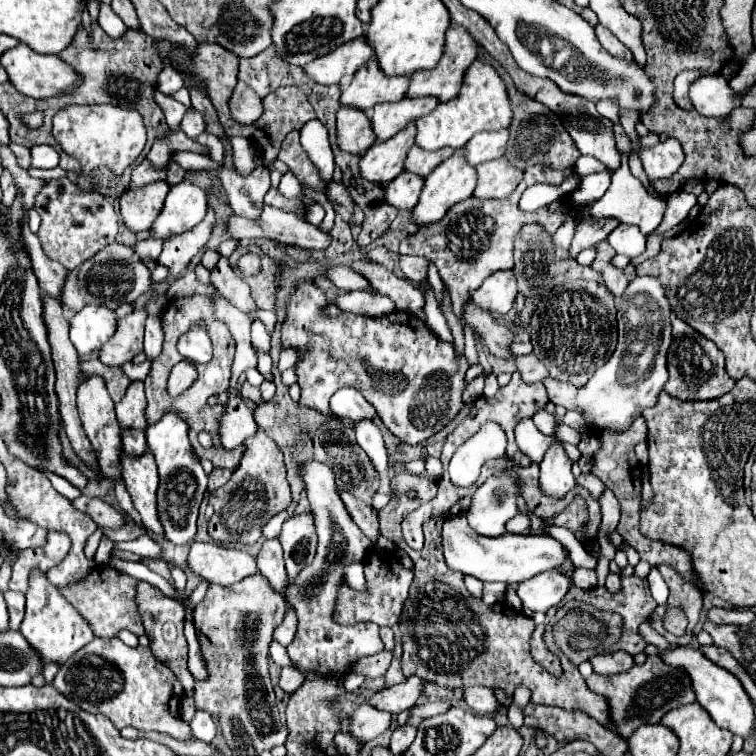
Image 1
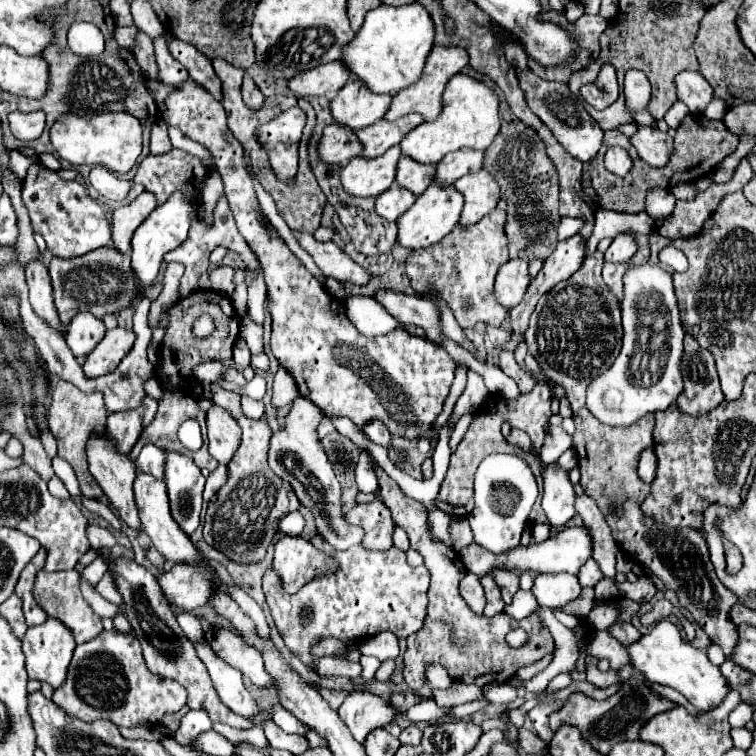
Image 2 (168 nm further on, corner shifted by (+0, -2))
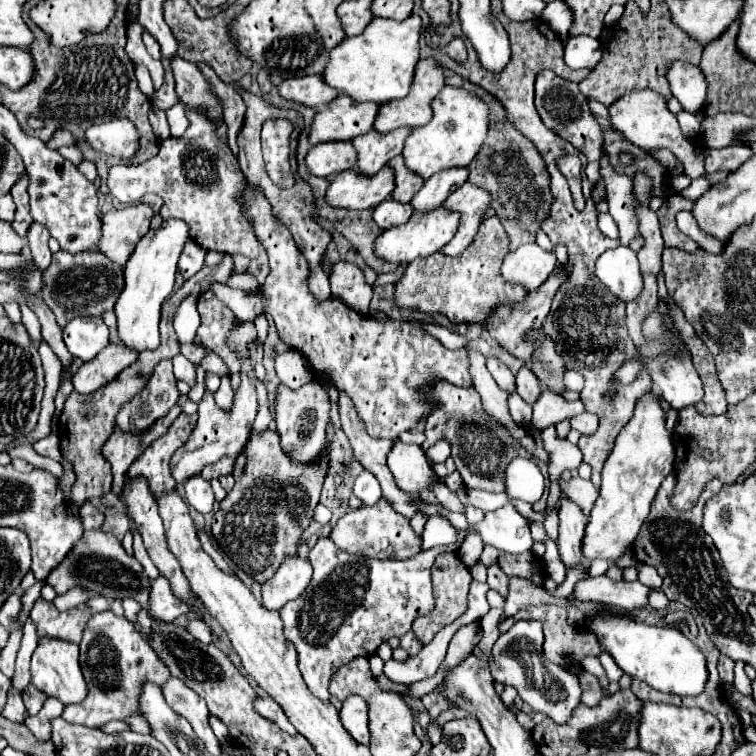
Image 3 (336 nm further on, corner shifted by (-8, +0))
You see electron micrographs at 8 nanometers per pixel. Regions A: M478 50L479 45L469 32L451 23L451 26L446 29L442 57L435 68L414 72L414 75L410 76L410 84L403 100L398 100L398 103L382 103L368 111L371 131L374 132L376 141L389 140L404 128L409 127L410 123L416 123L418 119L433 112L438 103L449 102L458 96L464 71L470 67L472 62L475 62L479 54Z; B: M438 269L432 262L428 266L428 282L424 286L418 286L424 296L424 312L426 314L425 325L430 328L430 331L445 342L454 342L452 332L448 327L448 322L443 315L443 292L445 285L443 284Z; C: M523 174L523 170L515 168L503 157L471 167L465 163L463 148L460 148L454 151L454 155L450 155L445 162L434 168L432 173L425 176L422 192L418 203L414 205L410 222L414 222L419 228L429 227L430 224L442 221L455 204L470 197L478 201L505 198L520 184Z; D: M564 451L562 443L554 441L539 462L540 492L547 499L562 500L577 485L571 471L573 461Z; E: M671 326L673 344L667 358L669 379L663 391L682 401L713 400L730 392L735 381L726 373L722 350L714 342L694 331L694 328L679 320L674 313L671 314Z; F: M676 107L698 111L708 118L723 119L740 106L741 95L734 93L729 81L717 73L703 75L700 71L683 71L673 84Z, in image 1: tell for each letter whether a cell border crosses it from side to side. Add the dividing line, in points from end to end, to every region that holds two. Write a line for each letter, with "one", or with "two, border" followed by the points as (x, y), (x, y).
A: two, border (404, 97), (432, 96), (439, 102)
B: two, border (429, 281), (436, 304), (441, 310)
C: two, border (475, 167), (474, 174), (476, 180), (472, 196)
D: one
E: one
F: two, border (703, 75), (697, 77), (688, 86), (688, 97), (694, 109)

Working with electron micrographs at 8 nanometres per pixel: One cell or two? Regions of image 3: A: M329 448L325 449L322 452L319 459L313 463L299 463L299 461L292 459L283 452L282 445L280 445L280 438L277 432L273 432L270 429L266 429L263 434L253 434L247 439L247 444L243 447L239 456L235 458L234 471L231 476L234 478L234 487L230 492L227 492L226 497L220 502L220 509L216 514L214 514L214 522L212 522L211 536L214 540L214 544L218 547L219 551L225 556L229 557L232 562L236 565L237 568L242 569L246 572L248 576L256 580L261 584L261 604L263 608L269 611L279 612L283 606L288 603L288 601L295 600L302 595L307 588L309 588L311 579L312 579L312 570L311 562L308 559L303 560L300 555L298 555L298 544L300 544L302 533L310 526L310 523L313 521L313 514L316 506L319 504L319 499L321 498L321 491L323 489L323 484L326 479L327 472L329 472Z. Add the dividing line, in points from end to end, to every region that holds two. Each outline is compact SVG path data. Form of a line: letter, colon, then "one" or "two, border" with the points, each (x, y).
A: two, border (297, 555), (288, 556), (261, 585)

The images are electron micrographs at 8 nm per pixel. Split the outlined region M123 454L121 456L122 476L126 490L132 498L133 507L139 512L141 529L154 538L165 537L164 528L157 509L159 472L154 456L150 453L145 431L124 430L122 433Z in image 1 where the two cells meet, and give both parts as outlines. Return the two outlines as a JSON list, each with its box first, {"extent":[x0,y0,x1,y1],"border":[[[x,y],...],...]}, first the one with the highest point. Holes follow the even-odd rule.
[{"extent":[122,430,149,456],"border":[[[124,430],[122,433],[123,453],[127,456],[142,456],[149,452],[145,431]]]},{"extent":[121,452,165,538],"border":[[[149,452],[142,456],[121,456],[122,476],[126,490],[132,498],[133,507],[139,512],[141,518],[141,529],[154,538],[165,537],[164,528],[159,519],[157,509],[157,490],[159,487],[159,472],[154,456]]]}]

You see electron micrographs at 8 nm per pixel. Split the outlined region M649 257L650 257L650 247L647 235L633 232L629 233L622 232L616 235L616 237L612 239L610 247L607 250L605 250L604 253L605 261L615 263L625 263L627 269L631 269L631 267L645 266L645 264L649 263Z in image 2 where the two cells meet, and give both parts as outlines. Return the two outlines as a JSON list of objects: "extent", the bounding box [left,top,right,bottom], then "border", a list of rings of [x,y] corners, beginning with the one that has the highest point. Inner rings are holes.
[{"extent":[604,232,638,263],"border":[[[622,232],[612,239],[610,247],[605,250],[604,259],[615,263],[625,263],[636,254],[636,251],[638,251],[638,241],[633,232]]]},{"extent":[625,233,650,269],"border":[[[633,233],[633,235],[638,241],[638,251],[636,251],[636,254],[634,254],[634,256],[630,258],[629,261],[625,262],[627,269],[631,269],[631,267],[645,266],[645,264],[649,263],[650,247],[647,235],[642,233]]]}]

